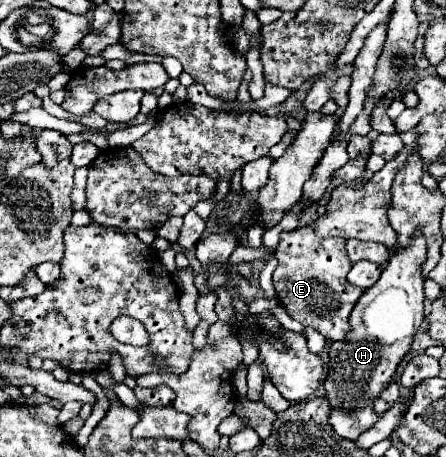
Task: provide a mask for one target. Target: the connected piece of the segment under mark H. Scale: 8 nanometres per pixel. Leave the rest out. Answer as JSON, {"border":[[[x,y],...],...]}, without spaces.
{"border":[[[416,234],[414,240],[388,260],[378,282],[364,290],[360,302],[350,314],[352,330],[344,340],[330,346],[330,368],[324,380],[330,402],[330,426],[346,440],[358,440],[362,432],[378,422],[374,400],[390,384],[400,360],[410,350],[424,318],[424,276],[420,264],[426,260],[426,240]]]}

